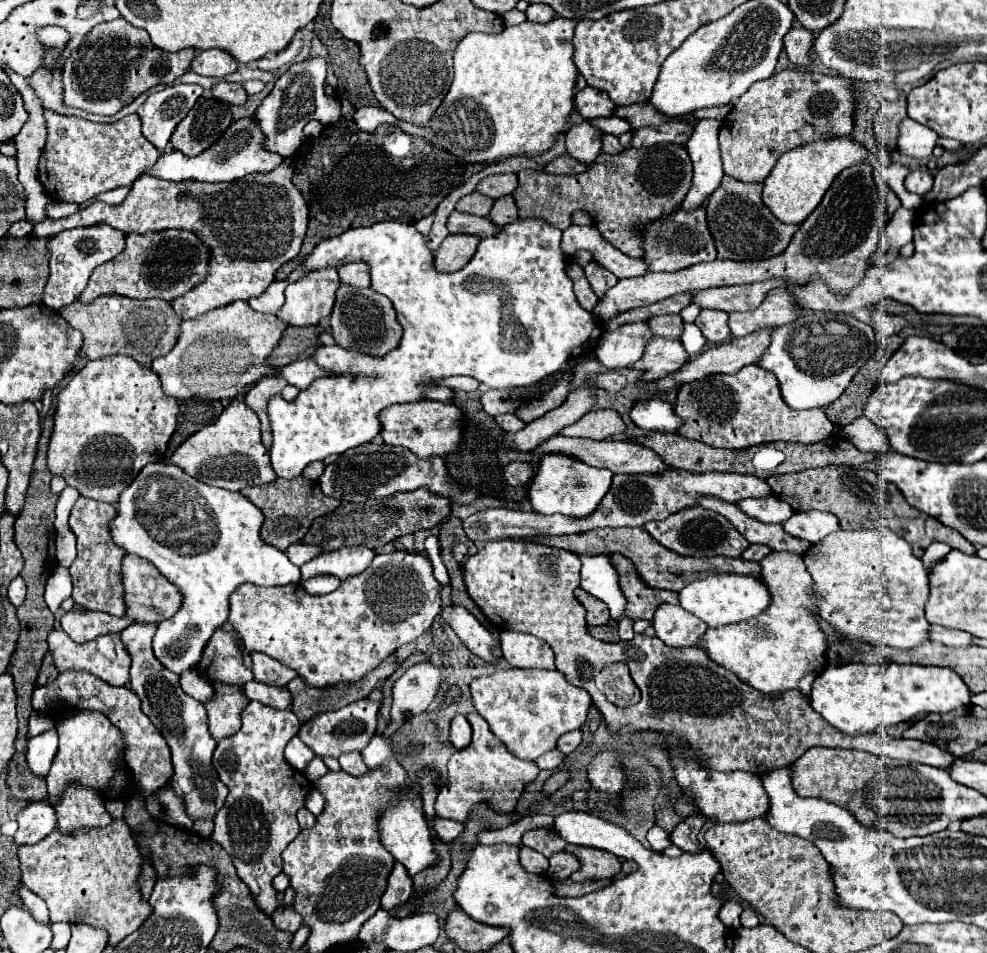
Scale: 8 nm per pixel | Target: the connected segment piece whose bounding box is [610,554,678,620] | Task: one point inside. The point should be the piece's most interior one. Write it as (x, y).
(641, 601)

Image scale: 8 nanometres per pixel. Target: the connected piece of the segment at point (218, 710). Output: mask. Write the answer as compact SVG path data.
M212 682L214 698L204 704L208 712L210 734L216 740L228 738L240 730L240 714L250 702L242 694L242 686L230 686L226 682Z

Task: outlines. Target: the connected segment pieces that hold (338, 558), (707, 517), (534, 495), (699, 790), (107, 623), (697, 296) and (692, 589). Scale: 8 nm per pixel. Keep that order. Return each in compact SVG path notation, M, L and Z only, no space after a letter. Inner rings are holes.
M352 546L352 548L338 548L334 552L326 552L322 556L316 556L314 560L306 562L302 570L302 580L320 576L320 574L332 574L340 580L360 574L366 570L374 558L374 550L366 546Z
M700 506L676 512L662 522L648 522L644 528L648 530L650 536L654 536L656 542L666 546L668 550L674 550L680 556L718 556L720 554L720 556L738 558L744 552L742 534L724 516Z
M546 454L540 458L540 468L536 478L532 480L528 500L532 502L534 510L540 514L566 514L566 516L582 518L596 510L598 502L606 496L612 484L612 476L614 474L610 470L592 468L570 456Z
M668 748L670 760L674 768L674 778L680 788L692 790L696 798L696 806L702 810L704 816L708 816L712 822L744 822L756 816L764 816L766 810L770 810L768 794L762 786L762 780L756 774L750 772L710 772L704 770L696 760L682 758L682 752L678 748Z
M66 612L60 620L62 630L78 644L84 644L98 636L122 632L130 622L130 618L110 616L106 612Z
M778 278L758 282L758 284L742 284L742 286L722 286L722 288L708 288L698 290L694 294L694 302L700 308L714 308L722 312L748 312L762 304L766 294L774 288L786 286L778 282Z
M710 574L702 580L688 584L680 592L680 606L702 618L710 628L754 618L762 610L766 610L768 604L770 604L770 592L766 584L760 582L758 578L740 574Z

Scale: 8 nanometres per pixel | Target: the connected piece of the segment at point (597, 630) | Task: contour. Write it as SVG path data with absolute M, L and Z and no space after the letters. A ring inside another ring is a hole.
M606 624L606 626L588 626L588 632L594 636L594 638L598 638L598 640L602 640L602 642L618 642L620 638L618 638L618 626L616 624Z

